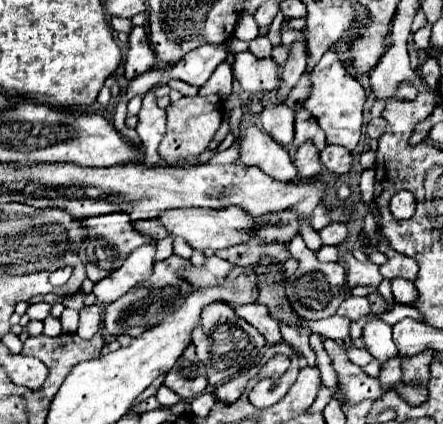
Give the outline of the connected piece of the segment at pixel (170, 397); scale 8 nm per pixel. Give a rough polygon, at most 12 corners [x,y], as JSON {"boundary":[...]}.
{"boundary":[[166,385],[158,389],[156,399],[160,405],[174,405],[180,401]]}

